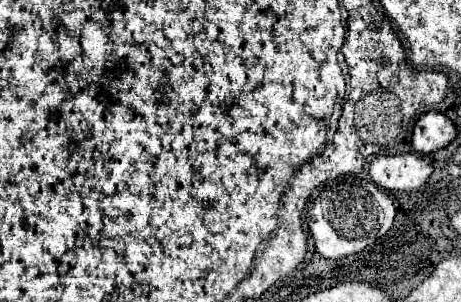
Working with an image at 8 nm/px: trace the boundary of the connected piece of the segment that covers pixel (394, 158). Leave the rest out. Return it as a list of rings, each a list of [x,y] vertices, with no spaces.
[[[415,153],[379,155],[369,163],[371,179],[387,191],[413,191],[425,185],[431,165]]]

